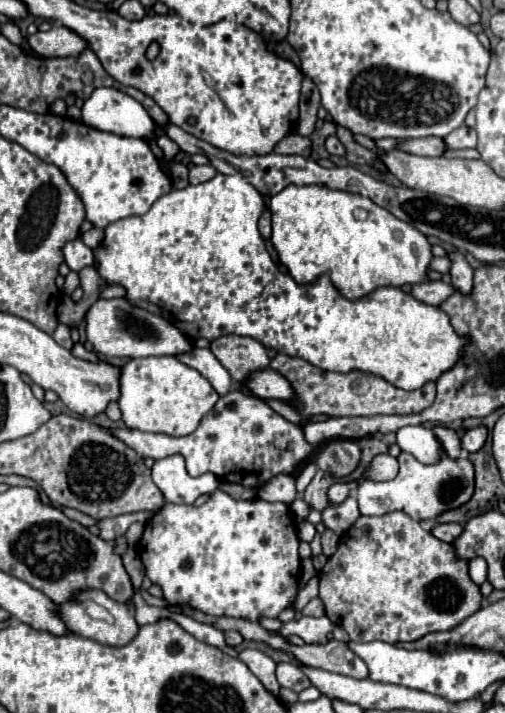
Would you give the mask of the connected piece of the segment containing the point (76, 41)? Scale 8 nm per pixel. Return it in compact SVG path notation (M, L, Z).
M52 27L28 37L28 45L40 57L76 57L86 49L86 41L66 27Z

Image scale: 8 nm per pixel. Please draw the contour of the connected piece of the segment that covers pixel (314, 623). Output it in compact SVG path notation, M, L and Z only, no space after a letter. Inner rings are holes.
M300 617L288 623L282 623L282 627L274 633L284 635L284 637L298 635L308 645L314 645L314 643L322 645L322 643L328 643L330 619L328 617Z

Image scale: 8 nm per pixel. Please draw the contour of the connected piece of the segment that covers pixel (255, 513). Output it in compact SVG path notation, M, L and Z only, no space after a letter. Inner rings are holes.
M216 489L200 507L164 503L164 507L146 523L142 539L136 543L136 553L142 559L150 581L162 587L168 603L188 603L210 615L250 621L258 621L260 617L276 619L298 593L298 535L290 509L284 503L268 503L264 499L238 501L220 489Z

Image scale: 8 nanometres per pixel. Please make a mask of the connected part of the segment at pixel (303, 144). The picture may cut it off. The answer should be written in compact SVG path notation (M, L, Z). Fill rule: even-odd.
M290 133L286 139L282 139L278 143L278 147L282 147L286 153L290 155L302 155L302 157L310 157L310 139L302 137L298 133Z

